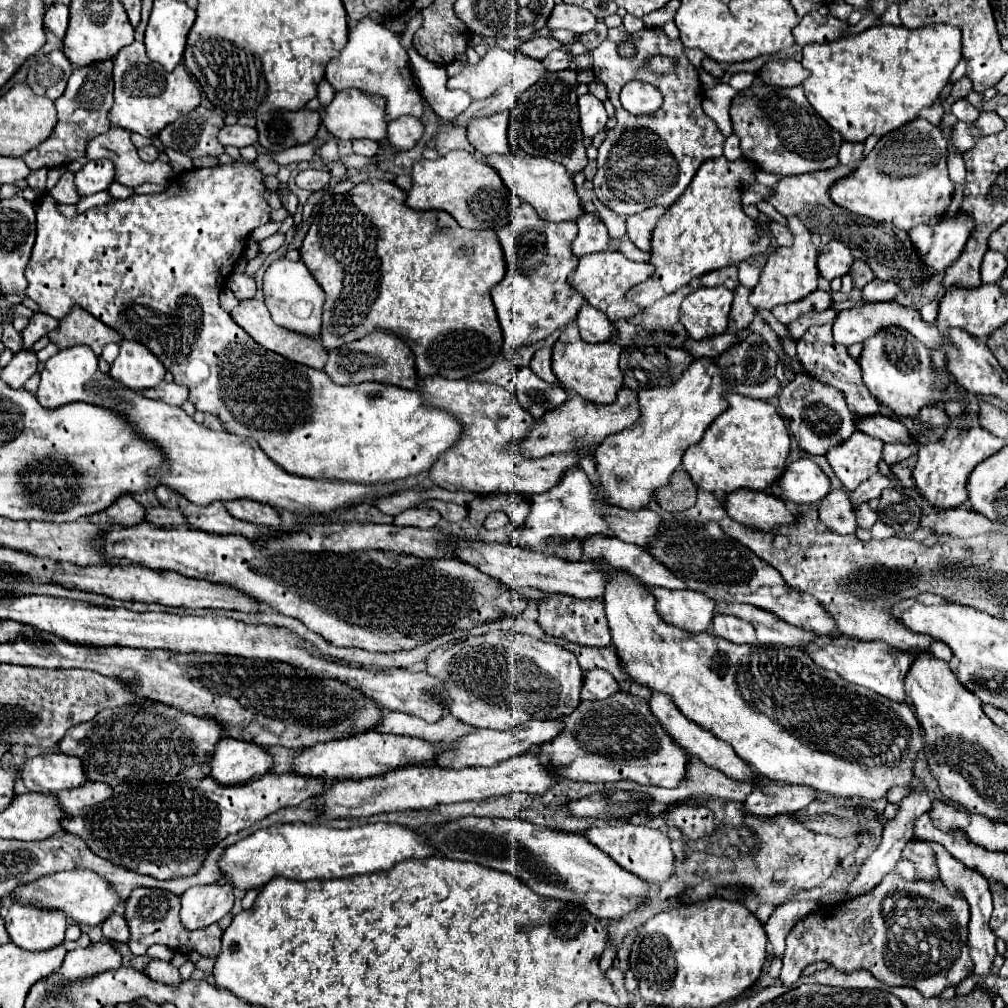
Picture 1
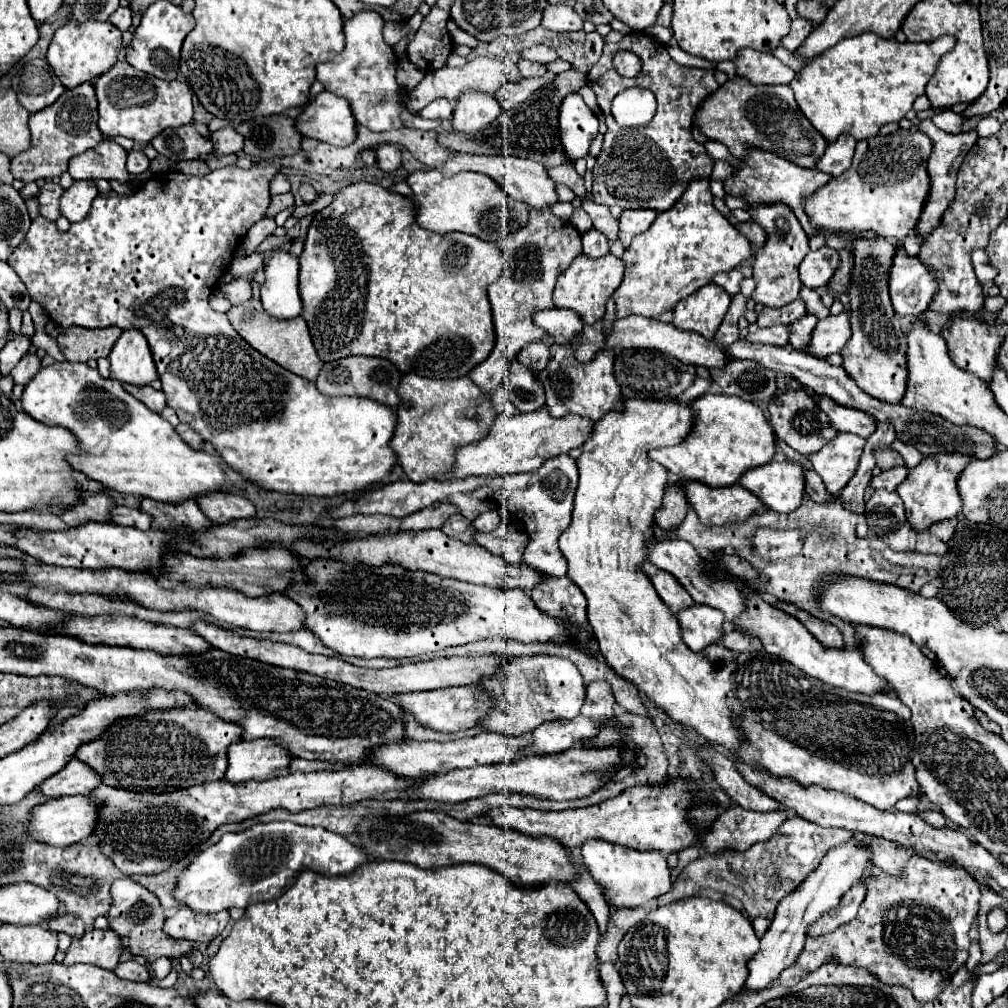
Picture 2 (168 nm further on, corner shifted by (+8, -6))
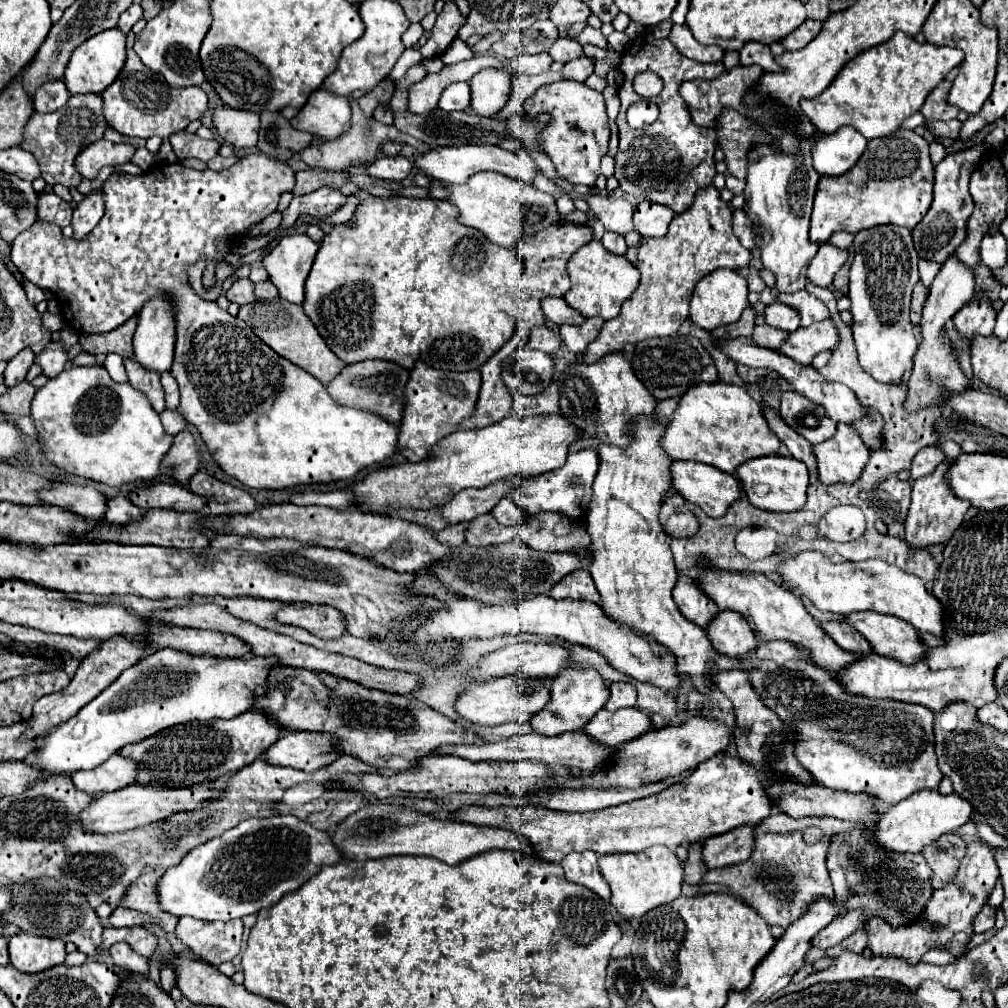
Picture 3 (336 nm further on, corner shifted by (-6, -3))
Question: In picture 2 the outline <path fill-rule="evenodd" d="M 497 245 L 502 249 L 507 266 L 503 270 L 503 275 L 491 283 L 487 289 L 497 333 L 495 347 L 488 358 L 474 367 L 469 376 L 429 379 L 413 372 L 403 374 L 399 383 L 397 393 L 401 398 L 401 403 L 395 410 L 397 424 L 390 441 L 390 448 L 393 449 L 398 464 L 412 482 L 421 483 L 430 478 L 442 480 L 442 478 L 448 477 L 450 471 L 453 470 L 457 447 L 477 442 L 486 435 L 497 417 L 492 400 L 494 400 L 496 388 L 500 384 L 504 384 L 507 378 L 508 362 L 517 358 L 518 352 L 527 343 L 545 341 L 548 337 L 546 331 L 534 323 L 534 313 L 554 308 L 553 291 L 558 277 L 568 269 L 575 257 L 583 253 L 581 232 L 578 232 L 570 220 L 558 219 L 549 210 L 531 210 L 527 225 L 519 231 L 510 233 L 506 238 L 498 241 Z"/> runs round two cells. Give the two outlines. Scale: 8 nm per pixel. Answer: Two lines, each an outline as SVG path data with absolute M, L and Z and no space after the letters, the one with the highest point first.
M531 210L527 225L514 233L506 236L506 238L497 242L502 249L503 256L507 262L507 266L494 283L491 283L487 289L487 295L492 306L495 330L497 340L487 359L479 363L470 371L470 379L479 387L483 395L488 399L494 400L494 392L500 384L504 384L507 378L508 362L518 356L518 352L527 345L527 343L543 340L548 337L546 331L538 327L533 321L534 313L544 311L545 309L553 309L553 291L555 289L558 277L563 271L566 271L572 264L572 260L583 253L583 243L581 240L581 232L569 221L558 219L552 215L549 210Z
M414 372L403 374L397 393L401 403L395 410L397 424L390 448L404 473L416 483L448 477L457 447L483 439L497 417L492 400L482 394L470 376L429 379Z

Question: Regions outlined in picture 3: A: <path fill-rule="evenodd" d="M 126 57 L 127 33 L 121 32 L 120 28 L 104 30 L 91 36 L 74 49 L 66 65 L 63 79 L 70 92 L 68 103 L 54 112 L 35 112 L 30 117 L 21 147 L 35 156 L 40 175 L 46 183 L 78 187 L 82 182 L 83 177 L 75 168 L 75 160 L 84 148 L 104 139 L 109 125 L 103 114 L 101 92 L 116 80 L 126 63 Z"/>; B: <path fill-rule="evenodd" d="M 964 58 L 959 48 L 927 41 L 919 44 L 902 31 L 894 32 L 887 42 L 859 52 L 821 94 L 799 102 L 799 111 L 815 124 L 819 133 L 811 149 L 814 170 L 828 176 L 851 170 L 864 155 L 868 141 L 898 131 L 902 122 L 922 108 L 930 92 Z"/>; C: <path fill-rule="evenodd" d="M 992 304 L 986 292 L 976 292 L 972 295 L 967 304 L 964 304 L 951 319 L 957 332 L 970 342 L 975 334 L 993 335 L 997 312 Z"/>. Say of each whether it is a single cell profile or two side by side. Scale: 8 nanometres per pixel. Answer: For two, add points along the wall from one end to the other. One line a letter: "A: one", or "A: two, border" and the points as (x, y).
A: two, border (100, 94), (87, 92), (70, 95)
B: two, border (819, 135), (833, 133), (842, 126), (852, 126), (869, 140)
C: one

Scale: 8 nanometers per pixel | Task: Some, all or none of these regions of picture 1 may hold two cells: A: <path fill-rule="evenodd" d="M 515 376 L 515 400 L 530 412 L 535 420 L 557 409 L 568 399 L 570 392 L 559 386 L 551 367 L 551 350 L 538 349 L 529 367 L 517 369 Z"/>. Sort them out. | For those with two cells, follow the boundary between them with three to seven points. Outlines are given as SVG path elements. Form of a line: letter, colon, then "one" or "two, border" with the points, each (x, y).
A: two, border (528, 367), (547, 382), (558, 385)

